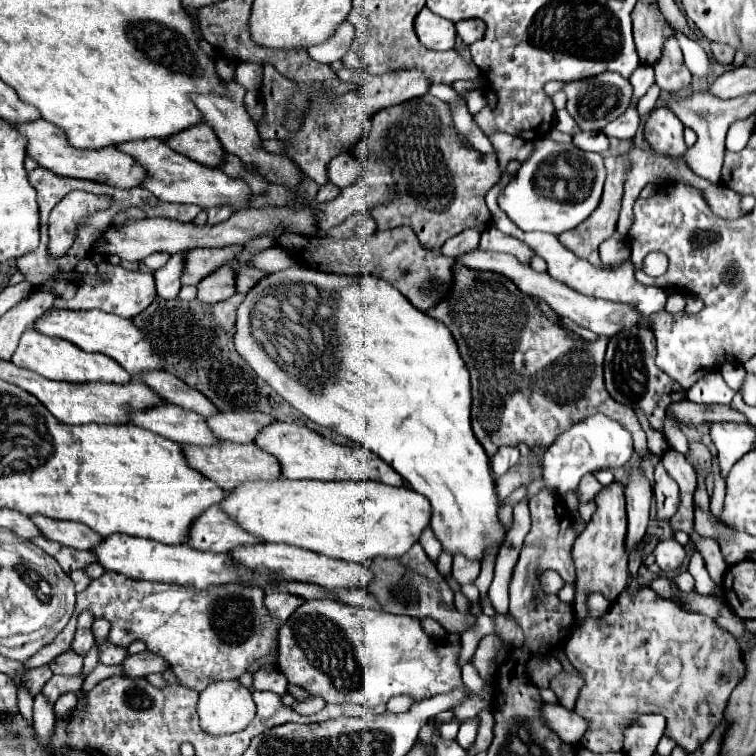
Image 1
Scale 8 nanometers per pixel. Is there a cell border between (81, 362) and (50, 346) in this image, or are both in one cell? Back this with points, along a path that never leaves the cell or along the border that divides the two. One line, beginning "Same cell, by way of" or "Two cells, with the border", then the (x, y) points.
Same cell, by way of (66, 353)

